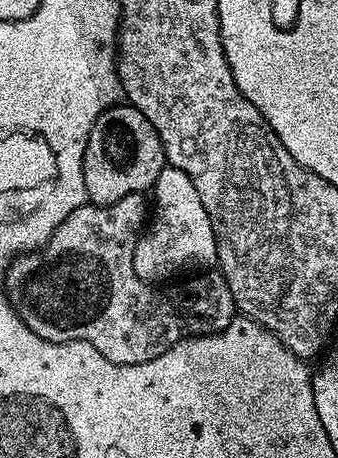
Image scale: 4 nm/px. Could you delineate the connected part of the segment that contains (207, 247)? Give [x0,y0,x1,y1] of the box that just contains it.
[133,165,216,285]

